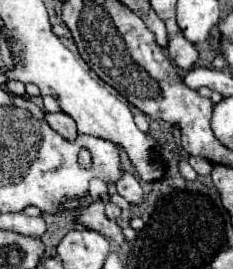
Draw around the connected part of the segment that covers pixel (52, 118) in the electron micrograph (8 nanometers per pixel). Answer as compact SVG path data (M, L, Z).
M58 111L58 113L46 113L46 121L48 125L58 131L64 139L74 139L78 133L76 133L76 123L70 115L66 115L64 111Z

